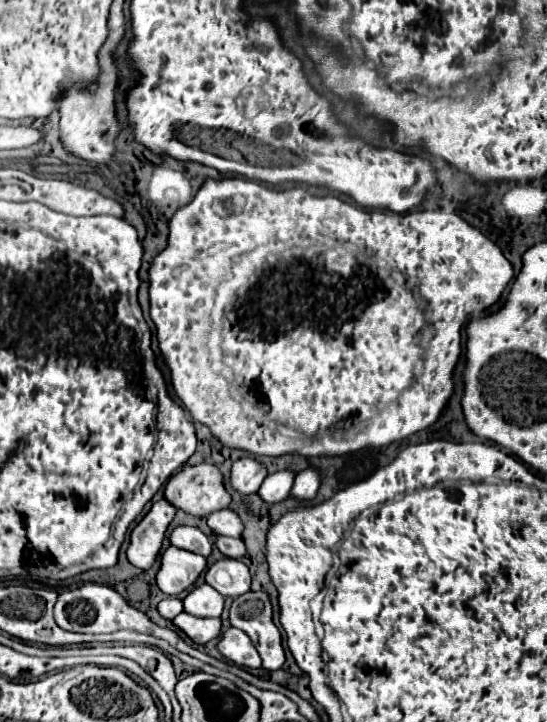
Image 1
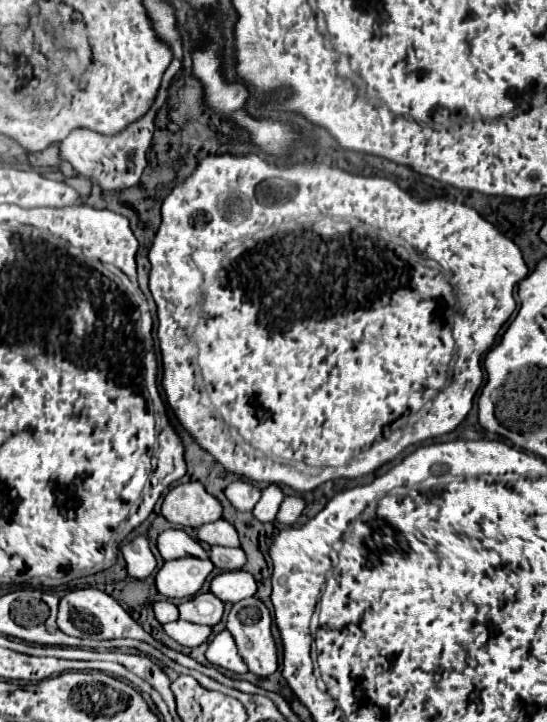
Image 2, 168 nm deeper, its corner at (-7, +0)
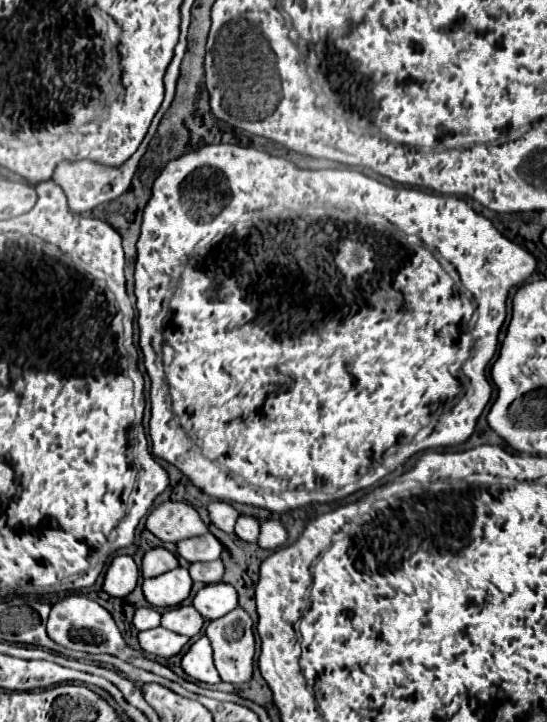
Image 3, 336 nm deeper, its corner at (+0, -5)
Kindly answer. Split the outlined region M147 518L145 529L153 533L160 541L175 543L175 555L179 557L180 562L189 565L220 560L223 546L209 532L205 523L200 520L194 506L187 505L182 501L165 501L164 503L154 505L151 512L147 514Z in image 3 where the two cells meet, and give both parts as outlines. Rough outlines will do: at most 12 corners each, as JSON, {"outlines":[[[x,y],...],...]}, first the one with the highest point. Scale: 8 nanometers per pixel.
{"outlines":[[[156,504],[145,529],[163,542],[209,532],[194,506]],[[207,535],[176,544],[180,562],[207,563],[220,560],[223,546]]]}

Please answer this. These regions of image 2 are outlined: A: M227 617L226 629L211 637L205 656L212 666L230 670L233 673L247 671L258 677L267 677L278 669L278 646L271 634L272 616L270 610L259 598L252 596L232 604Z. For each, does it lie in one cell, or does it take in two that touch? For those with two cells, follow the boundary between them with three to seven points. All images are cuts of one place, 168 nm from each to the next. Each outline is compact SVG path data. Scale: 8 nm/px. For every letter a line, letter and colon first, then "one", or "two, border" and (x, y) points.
A: two, border (226, 628), (235, 643), (237, 652), (249, 670)

